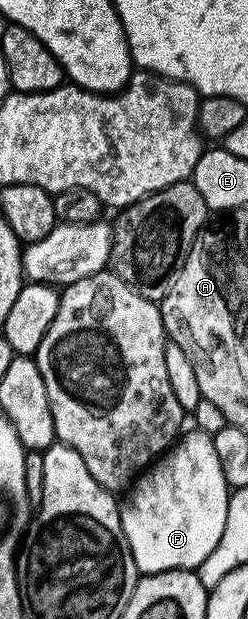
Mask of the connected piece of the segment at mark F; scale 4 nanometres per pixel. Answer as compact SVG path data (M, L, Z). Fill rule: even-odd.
M196 428L190 432L184 432L168 452L144 469L130 486L126 494L128 497L122 498L119 511L121 527L140 574L164 573L170 569L198 570L209 551L217 547L221 531L225 531L229 486L221 471L221 459L217 459L217 451L213 447L213 436Z

